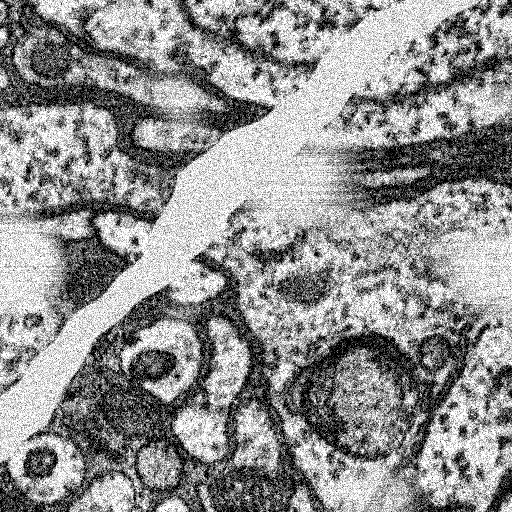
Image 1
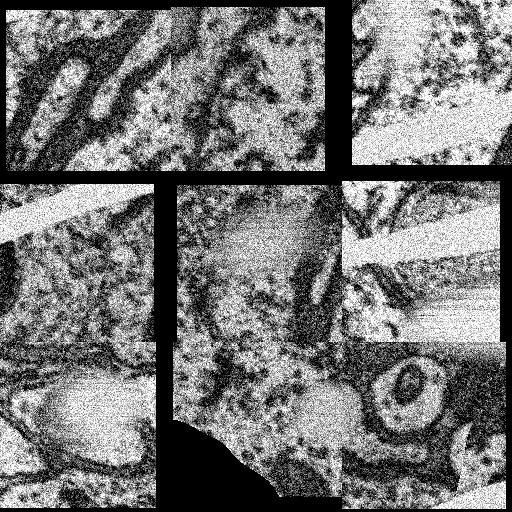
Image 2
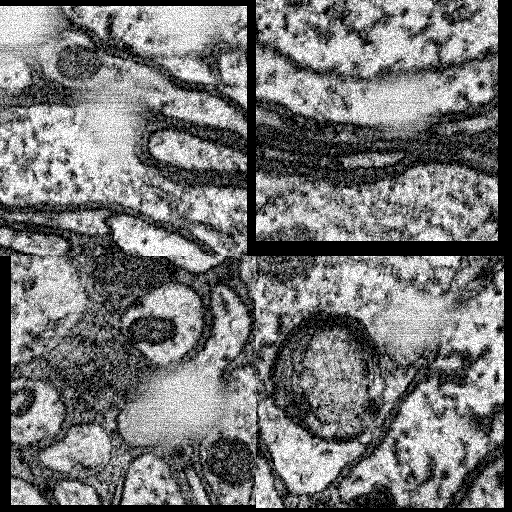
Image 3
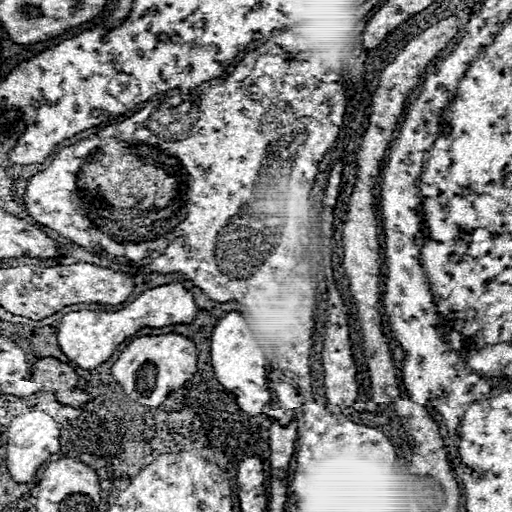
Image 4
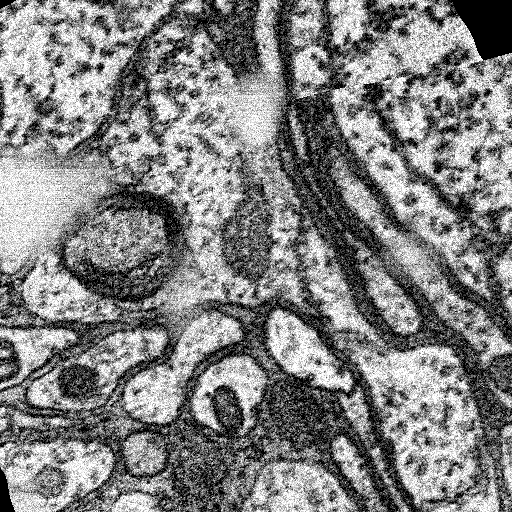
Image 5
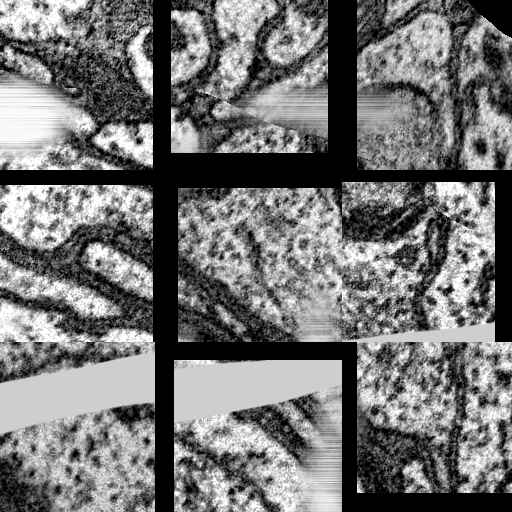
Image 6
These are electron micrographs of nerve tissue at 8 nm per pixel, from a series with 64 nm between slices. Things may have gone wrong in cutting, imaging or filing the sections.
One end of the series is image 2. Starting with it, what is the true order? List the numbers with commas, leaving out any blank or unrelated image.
2, 6, 1, 3, 5, 4

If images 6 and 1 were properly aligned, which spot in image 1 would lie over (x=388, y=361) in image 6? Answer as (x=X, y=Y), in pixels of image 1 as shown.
(x=457, y=230)

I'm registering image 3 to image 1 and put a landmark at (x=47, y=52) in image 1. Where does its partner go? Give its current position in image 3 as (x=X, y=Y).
(x=74, y=52)

